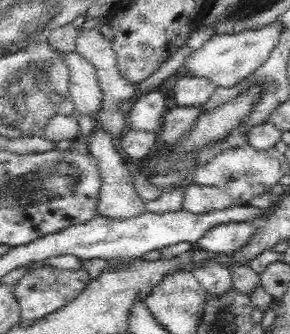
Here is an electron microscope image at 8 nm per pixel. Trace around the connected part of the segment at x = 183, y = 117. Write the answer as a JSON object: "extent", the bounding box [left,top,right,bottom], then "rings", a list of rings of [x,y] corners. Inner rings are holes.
{"extent":[158,107,201,147],"rings":[[[176,107],[168,110],[163,117],[163,126],[158,133],[158,141],[174,147],[179,139],[191,130],[200,114],[201,111],[196,107]]]}

